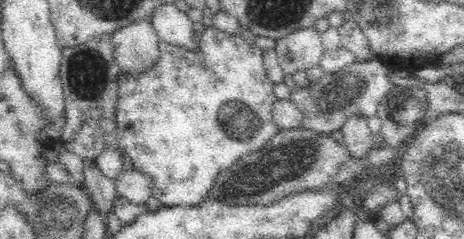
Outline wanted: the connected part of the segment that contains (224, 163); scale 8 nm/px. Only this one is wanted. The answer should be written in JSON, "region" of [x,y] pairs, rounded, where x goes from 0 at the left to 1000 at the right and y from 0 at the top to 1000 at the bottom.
{"region":[[[463,109],[444,113],[433,138],[418,130],[414,167],[418,192],[412,201],[386,197],[343,167],[345,230],[328,280],[306,305],[287,310],[274,305],[274,297],[259,297],[254,310],[254,406],[248,439],[252,544],[248,544],[248,556],[252,556],[252,582],[256,582],[256,628],[287,674],[289,707],[328,749],[328,820],[353,862],[420,862],[438,854],[446,837],[455,787],[463,778],[463,745],[476,728],[476,715],[498,703],[502,686],[513,682],[537,636],[558,632],[558,619],[567,619],[601,552],[593,506],[584,494],[584,448],[591,444],[591,427],[601,410],[591,389],[591,347],[575,318],[565,247],[567,213],[554,188],[545,188],[519,159],[519,146],[476,134]]]}

